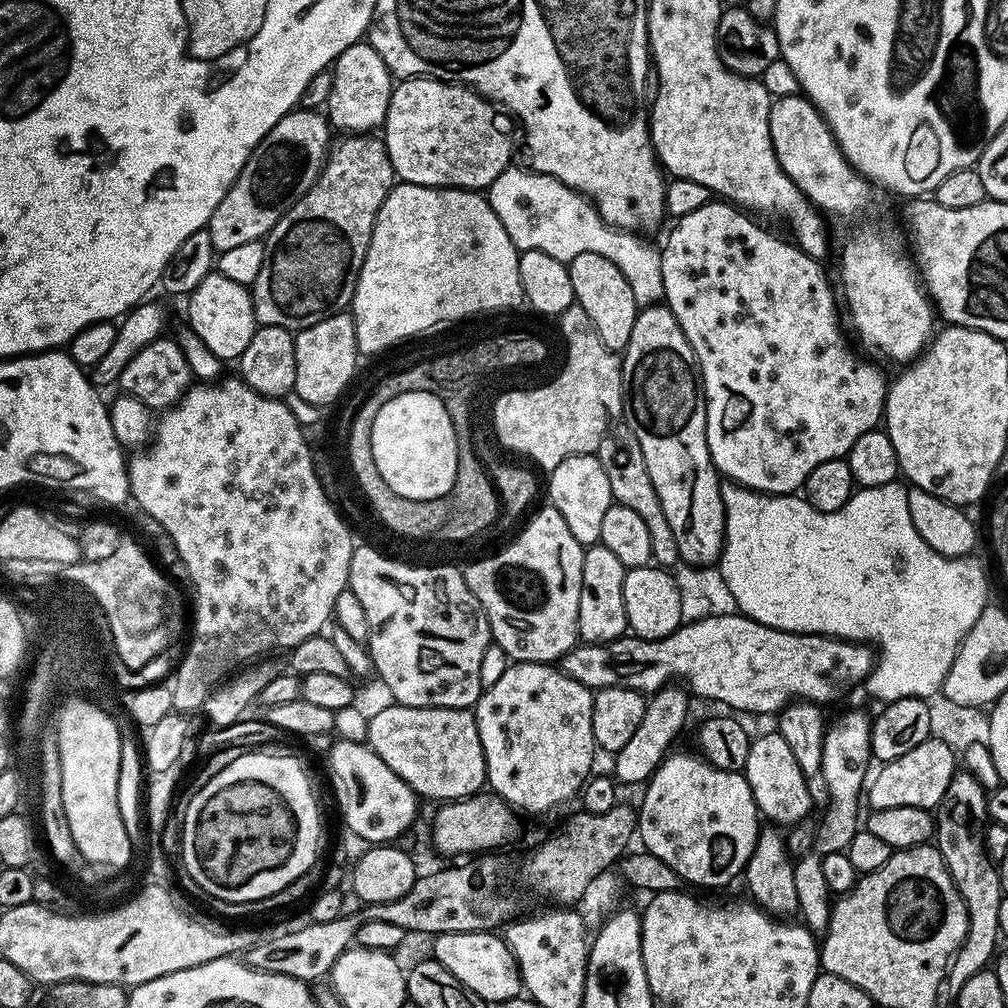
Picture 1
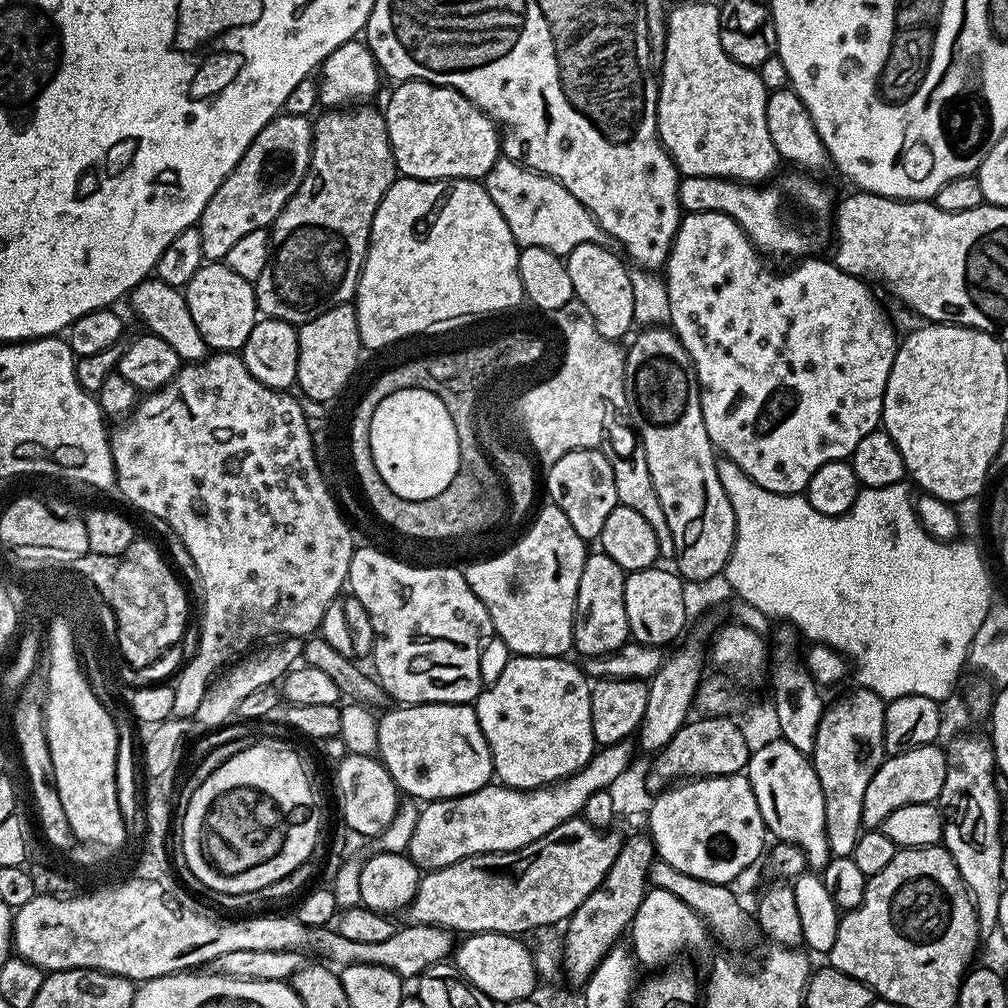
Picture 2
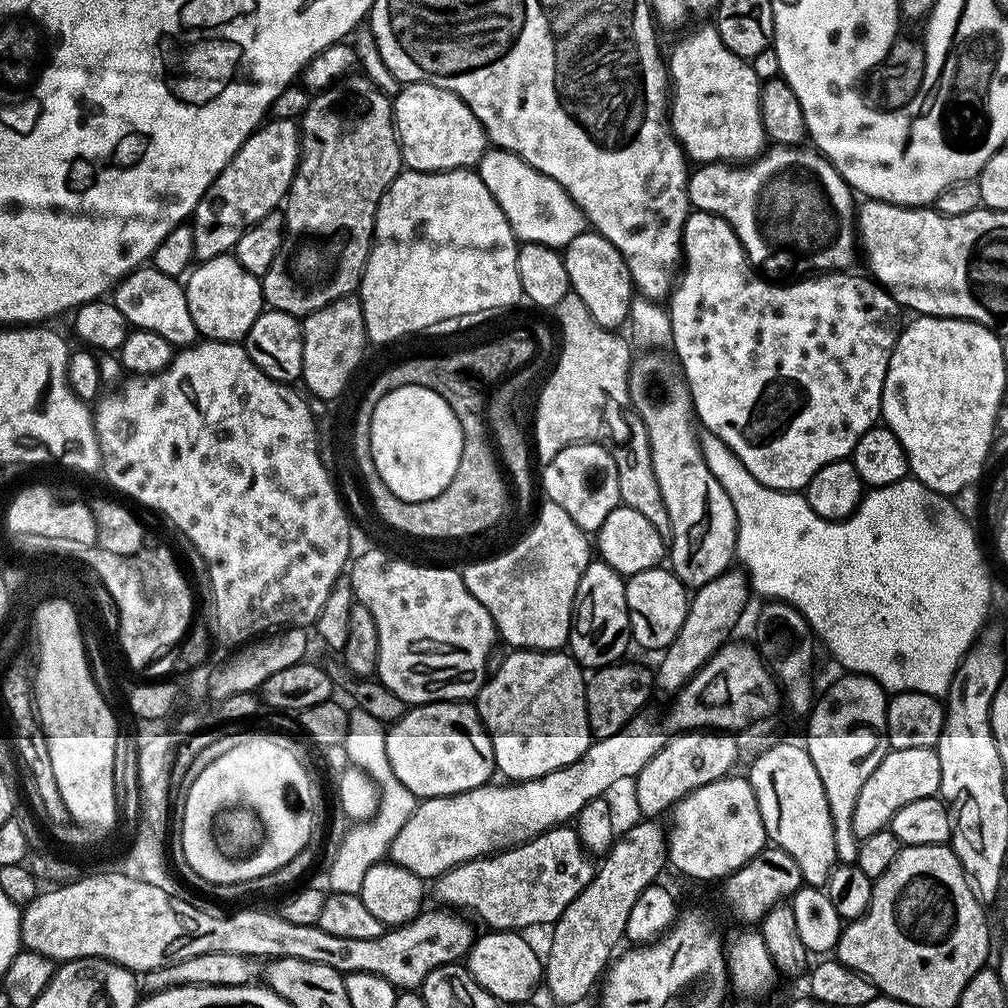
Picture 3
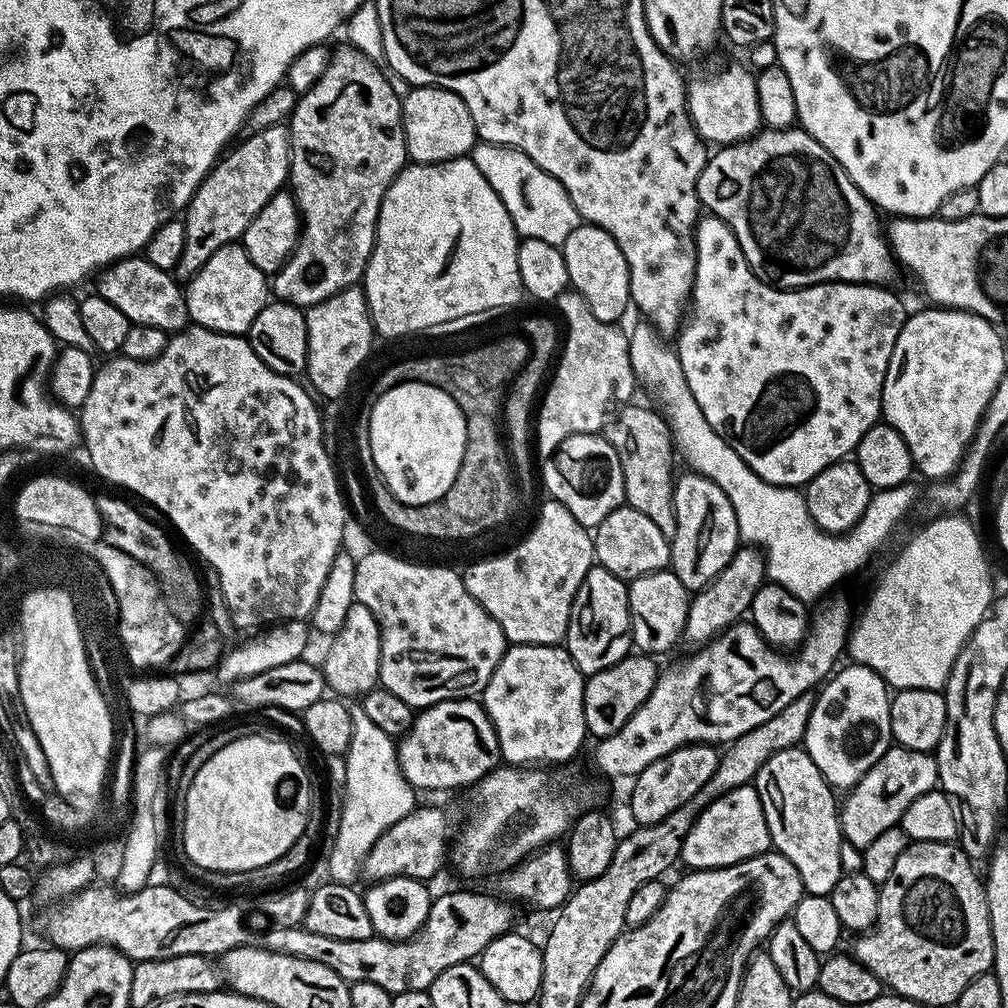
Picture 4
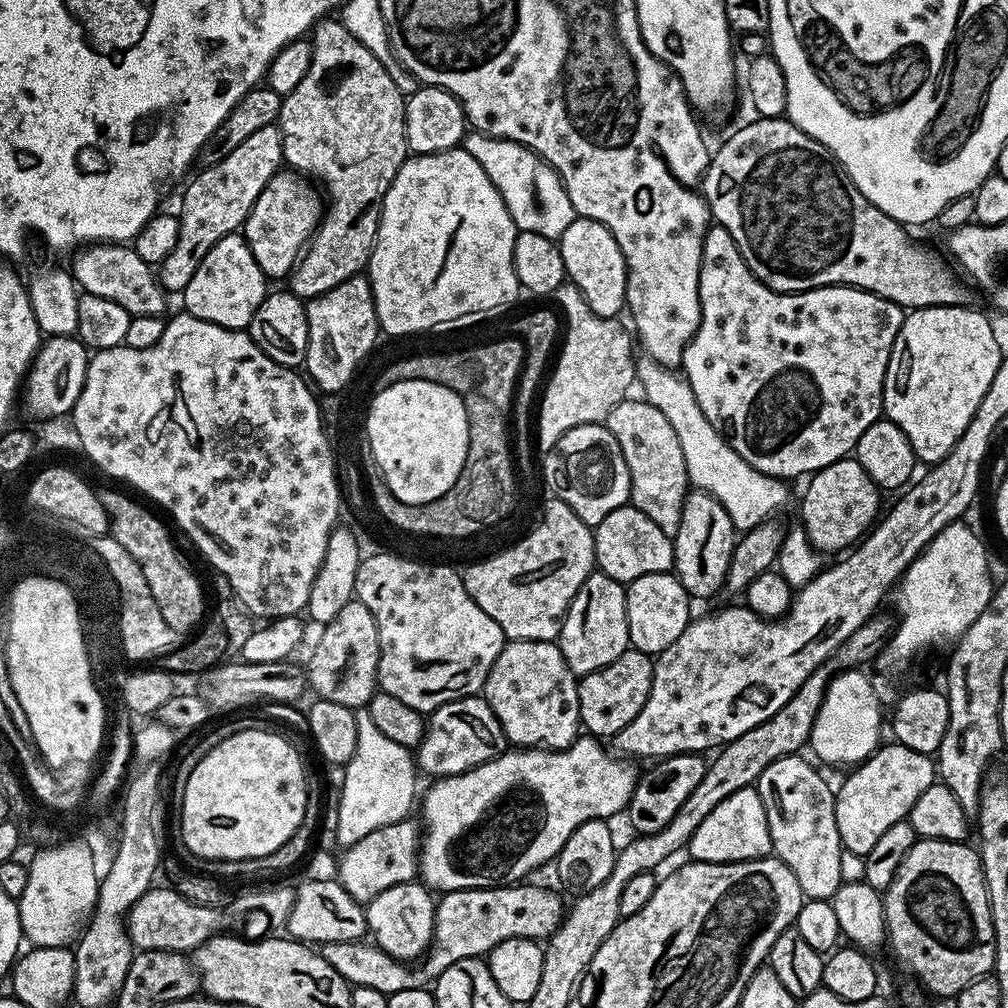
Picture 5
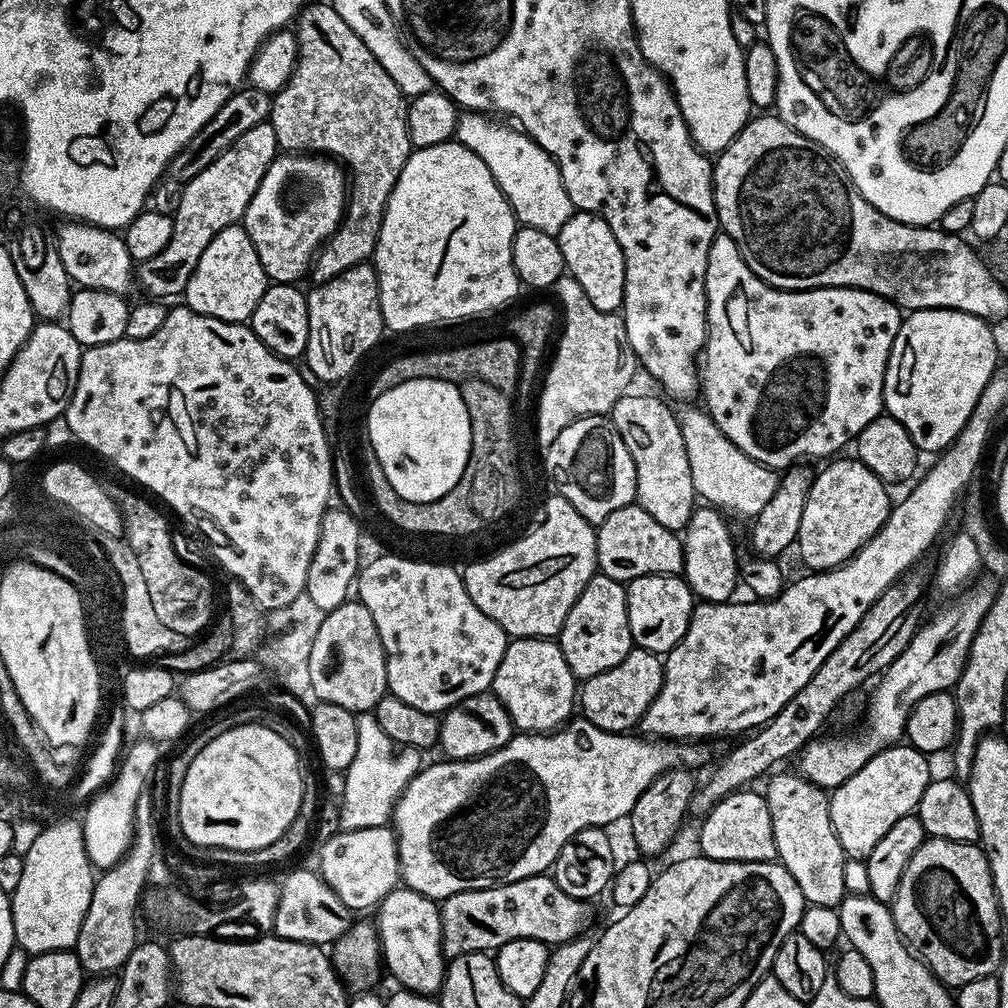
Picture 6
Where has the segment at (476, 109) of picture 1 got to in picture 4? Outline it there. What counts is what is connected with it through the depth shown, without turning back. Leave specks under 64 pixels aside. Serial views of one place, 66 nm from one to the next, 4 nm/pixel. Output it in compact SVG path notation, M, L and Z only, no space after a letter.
M409 87L402 98L402 118L404 119L404 137L408 159L413 164L437 164L447 160L456 160L459 156L468 156L478 143L474 118L470 118L470 110L466 110L466 102L445 88Z

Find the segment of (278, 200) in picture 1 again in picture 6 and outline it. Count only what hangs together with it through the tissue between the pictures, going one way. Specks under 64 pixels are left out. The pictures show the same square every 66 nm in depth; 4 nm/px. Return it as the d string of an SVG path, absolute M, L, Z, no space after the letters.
M265 122L251 127L194 179L183 185L184 193L172 216L170 242L166 242L166 247L154 258L141 260L134 268L139 287L141 284L149 297L179 297L183 293L190 282L190 274L194 274L194 266L198 266L198 258L202 258L214 234L218 234L218 230L226 230L226 226L243 221L250 198L254 198L266 170L270 170L277 155L274 126Z

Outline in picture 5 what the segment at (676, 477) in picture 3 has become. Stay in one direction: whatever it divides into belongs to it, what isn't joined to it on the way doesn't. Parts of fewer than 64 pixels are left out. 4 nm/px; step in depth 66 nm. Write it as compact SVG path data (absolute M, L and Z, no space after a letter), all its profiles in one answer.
M689 491L682 506L682 522L674 537L676 559L674 575L689 597L704 600L725 587L727 568L730 566L732 550L738 539L737 529L732 527L730 514L708 492Z

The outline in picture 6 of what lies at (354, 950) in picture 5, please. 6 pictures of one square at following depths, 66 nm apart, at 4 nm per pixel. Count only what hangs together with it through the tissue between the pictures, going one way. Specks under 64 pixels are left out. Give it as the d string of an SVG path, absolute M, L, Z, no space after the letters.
M548 874L522 878L518 882L499 884L493 888L454 894L440 904L442 946L445 957L471 952L491 953L506 942L522 938L540 940L555 946L577 939L592 916L593 905L587 900L563 893Z

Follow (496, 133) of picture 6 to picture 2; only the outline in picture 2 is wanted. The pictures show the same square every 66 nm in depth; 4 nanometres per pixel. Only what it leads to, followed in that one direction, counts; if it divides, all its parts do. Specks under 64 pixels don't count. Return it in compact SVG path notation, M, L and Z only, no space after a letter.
M501 158L489 170L486 187L490 198L494 198L494 206L502 210L502 218L506 218L506 226L510 226L510 234L514 234L516 243L529 248L538 246L550 250L556 256L567 257L570 250L579 244L595 244L605 239L605 234L596 219L551 176L542 176L531 168L512 158Z

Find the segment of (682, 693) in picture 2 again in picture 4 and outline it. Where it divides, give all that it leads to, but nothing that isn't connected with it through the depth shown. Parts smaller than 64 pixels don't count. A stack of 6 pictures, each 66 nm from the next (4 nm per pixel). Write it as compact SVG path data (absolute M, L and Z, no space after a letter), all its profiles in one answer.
M753 545L738 548L719 575L691 597L683 639L692 642L694 646L702 646L732 627L743 617L743 613L745 615L751 609L753 598L766 582L766 577L763 553Z

